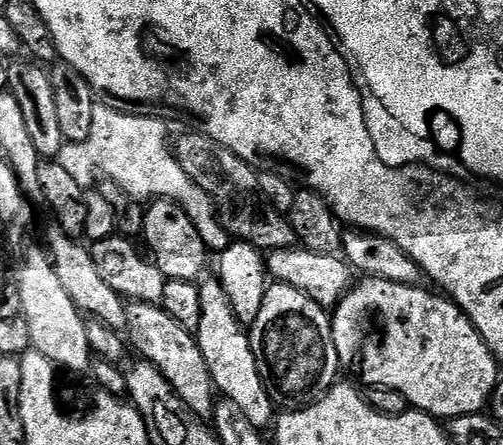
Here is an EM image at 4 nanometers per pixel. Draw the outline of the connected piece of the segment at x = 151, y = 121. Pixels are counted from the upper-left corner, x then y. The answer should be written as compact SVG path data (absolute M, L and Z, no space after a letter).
M96 104L92 131L87 139L90 142L90 157L57 157L60 167L64 167L64 171L68 171L68 175L72 175L72 179L76 179L76 183L80 183L84 190L89 190L102 178L115 181L117 185L124 187L128 196L139 203L159 199L174 201L190 216L192 223L196 223L196 231L200 231L207 250L227 249L232 238L218 216L214 200L204 191L200 191L200 187L196 187L196 183L188 179L184 167L180 167L172 148L172 137L170 141L169 135L166 134L165 123L158 117L145 117L142 114L145 112L142 111L121 113L120 110L113 109L118 107L110 105Z

